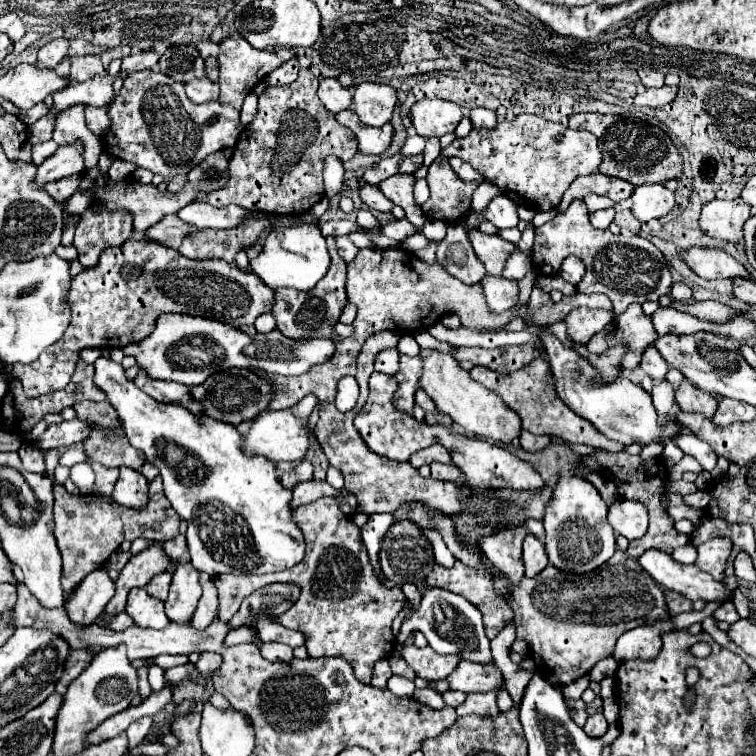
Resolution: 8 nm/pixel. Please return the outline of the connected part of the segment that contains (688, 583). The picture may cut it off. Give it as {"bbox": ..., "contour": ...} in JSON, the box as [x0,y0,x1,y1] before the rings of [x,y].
{"bbox":[639,550,733,602],"contour":[[[647,550],[639,564],[663,586],[683,594],[689,600],[705,602],[725,602],[733,600],[733,590],[727,584],[713,580],[707,572],[675,562],[669,554],[661,550]]]}

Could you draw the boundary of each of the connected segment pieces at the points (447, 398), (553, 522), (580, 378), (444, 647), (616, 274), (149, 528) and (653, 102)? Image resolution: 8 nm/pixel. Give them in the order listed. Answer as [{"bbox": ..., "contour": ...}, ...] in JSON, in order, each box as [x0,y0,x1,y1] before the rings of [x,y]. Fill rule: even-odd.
[{"bbox":[419,350,521,444],"contour":[[[421,350],[419,356],[423,358],[423,376],[419,380],[419,388],[425,388],[427,394],[433,398],[435,406],[449,414],[455,424],[475,436],[493,438],[503,444],[509,444],[511,440],[521,436],[521,418],[495,392],[475,382],[451,354],[441,354],[437,350]]]},{"bbox":[543,476,617,574],"contour":[[[581,476],[563,478],[557,482],[551,506],[547,508],[543,518],[543,526],[547,532],[545,550],[549,562],[563,572],[571,574],[593,572],[603,562],[607,562],[617,550],[615,532],[607,522],[607,504],[599,496],[595,486]]]},{"bbox":[541,332,679,444],"contour":[[[543,332],[541,342],[545,344],[547,350],[547,360],[551,366],[551,372],[555,376],[555,386],[557,386],[557,396],[563,400],[565,406],[569,406],[577,416],[589,420],[601,434],[607,438],[619,440],[623,444],[649,444],[655,438],[663,438],[665,442],[671,440],[673,436],[679,434],[679,426],[669,420],[665,428],[659,428],[657,424],[657,412],[653,408],[651,396],[637,384],[629,382],[627,378],[619,376],[615,382],[599,382],[593,384],[595,380],[595,370],[575,354],[573,348],[565,348],[555,336]]]},{"bbox":[397,588,493,664],"contour":[[[443,588],[423,590],[421,606],[409,618],[405,618],[399,628],[399,634],[397,634],[399,644],[403,644],[407,640],[411,630],[421,630],[425,634],[425,638],[429,640],[429,646],[433,650],[437,650],[439,654],[459,654],[463,660],[471,660],[471,662],[479,662],[479,664],[493,664],[489,638],[485,636],[481,612],[459,594],[453,594]],[[435,608],[441,610],[439,612],[441,618],[435,616]]]},{"bbox":[531,200,671,314],"contour":[[[573,200],[565,212],[559,212],[553,220],[535,228],[535,244],[533,244],[531,260],[533,260],[533,266],[537,268],[537,272],[557,274],[561,260],[565,260],[567,256],[577,256],[585,264],[585,276],[579,282],[579,292],[583,292],[583,294],[595,294],[595,292],[605,294],[613,302],[615,314],[623,314],[627,310],[627,306],[633,304],[633,302],[639,302],[639,304],[643,304],[647,300],[657,302],[659,296],[667,294],[667,290],[671,288],[671,274],[669,274],[669,268],[665,264],[663,254],[647,238],[631,236],[627,240],[621,234],[615,236],[609,230],[593,228],[591,222],[589,222],[589,216],[587,216],[587,206],[585,206],[583,200]]]},{"bbox":[53,476,179,594],"contour":[[[157,476],[151,482],[149,488],[149,504],[143,510],[129,510],[121,504],[117,504],[111,496],[73,496],[69,494],[61,484],[55,486],[55,508],[53,508],[53,520],[55,520],[55,538],[59,552],[63,556],[63,592],[71,594],[73,586],[77,586],[83,576],[89,572],[101,568],[105,560],[121,546],[123,540],[135,540],[135,538],[147,538],[147,540],[173,540],[179,534],[179,514],[171,508],[167,502],[161,478]]]},{"bbox":[635,86,677,108],"contour":[[[661,86],[661,88],[647,88],[645,92],[635,96],[635,106],[649,106],[649,108],[661,108],[669,102],[673,102],[677,96],[677,86]]]}]

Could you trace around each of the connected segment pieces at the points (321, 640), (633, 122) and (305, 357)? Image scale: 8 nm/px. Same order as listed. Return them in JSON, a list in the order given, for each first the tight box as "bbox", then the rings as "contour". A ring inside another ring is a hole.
[{"bbox":[215,498,405,684],"contour":[[[319,498],[317,502],[299,506],[295,508],[293,518],[303,530],[307,542],[303,562],[291,570],[267,576],[219,574],[215,578],[215,586],[219,590],[219,618],[229,622],[239,610],[243,598],[255,592],[259,582],[293,582],[301,588],[301,598],[283,616],[279,616],[279,622],[305,634],[305,646],[311,658],[345,658],[353,666],[357,680],[369,684],[373,664],[389,658],[395,648],[391,622],[405,606],[405,596],[399,588],[385,588],[379,582],[369,564],[359,528],[349,516],[341,514],[335,498]]]},{"bbox":[569,114,683,186],"contour":[[[573,114],[569,118],[569,128],[587,130],[599,138],[599,148],[603,152],[603,162],[599,166],[601,174],[621,178],[633,186],[641,186],[649,182],[667,182],[679,178],[683,172],[681,154],[671,138],[661,128],[637,118],[623,118],[615,114]]]},{"bbox":[123,314,335,386],"contour":[[[161,314],[155,320],[155,330],[147,338],[143,338],[143,342],[125,346],[123,352],[125,356],[133,356],[137,360],[137,366],[151,378],[173,380],[185,386],[199,386],[211,374],[233,366],[255,366],[267,374],[299,376],[305,374],[313,364],[331,360],[331,354],[335,354],[335,344],[333,340],[325,338],[297,342],[283,336],[279,330],[273,330],[267,336],[257,334],[255,338],[251,338],[245,332],[217,320],[187,314]]]}]

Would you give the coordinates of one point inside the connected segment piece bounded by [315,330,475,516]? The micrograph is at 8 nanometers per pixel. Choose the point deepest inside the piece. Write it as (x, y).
(380, 485)

